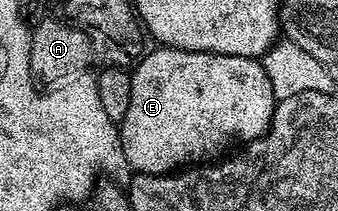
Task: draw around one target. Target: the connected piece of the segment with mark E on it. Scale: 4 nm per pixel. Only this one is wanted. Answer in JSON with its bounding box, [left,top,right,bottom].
[119,47,277,173]

